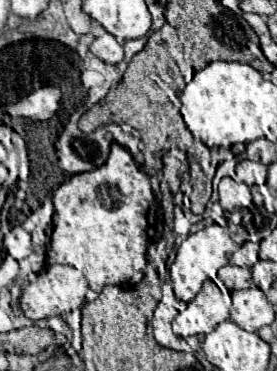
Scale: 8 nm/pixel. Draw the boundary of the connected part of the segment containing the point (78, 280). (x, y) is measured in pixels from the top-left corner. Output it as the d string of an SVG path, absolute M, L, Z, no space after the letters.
M52 264L46 266L38 278L34 282L30 282L24 290L22 290L22 298L20 298L20 306L22 312L32 318L32 320L44 320L44 318L52 318L52 316L60 316L66 314L74 308L82 308L86 302L86 290L88 290L88 282L84 278L84 274L80 270L76 270L74 266L62 266L62 264Z

